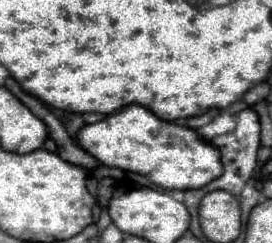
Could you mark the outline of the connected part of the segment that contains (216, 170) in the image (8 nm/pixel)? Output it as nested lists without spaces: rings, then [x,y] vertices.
[[[129,105],[99,123],[85,125],[77,133],[79,145],[107,167],[119,167],[145,175],[153,185],[167,191],[201,189],[223,173],[219,149],[197,135],[195,129],[155,117],[143,105]]]

